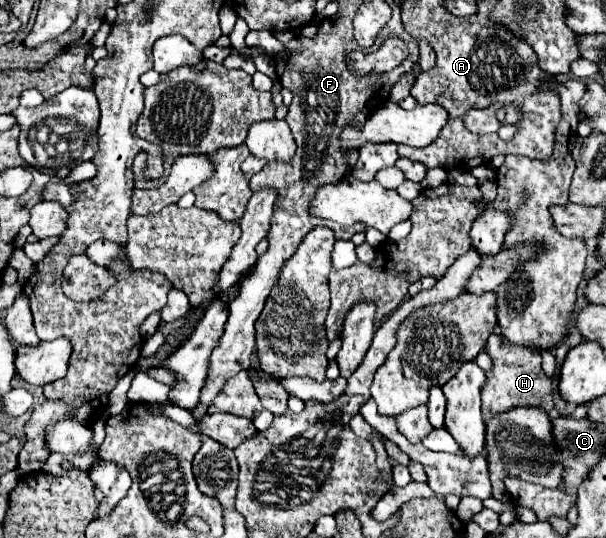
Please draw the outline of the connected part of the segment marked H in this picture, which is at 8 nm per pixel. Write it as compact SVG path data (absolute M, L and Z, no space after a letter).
M492 333L486 343L486 353L490 357L498 357L498 365L488 373L488 381L482 389L482 415L484 421L514 409L514 407L540 407L544 411L554 409L554 389L552 379L542 371L542 355L538 351L512 345L500 337L500 333Z

